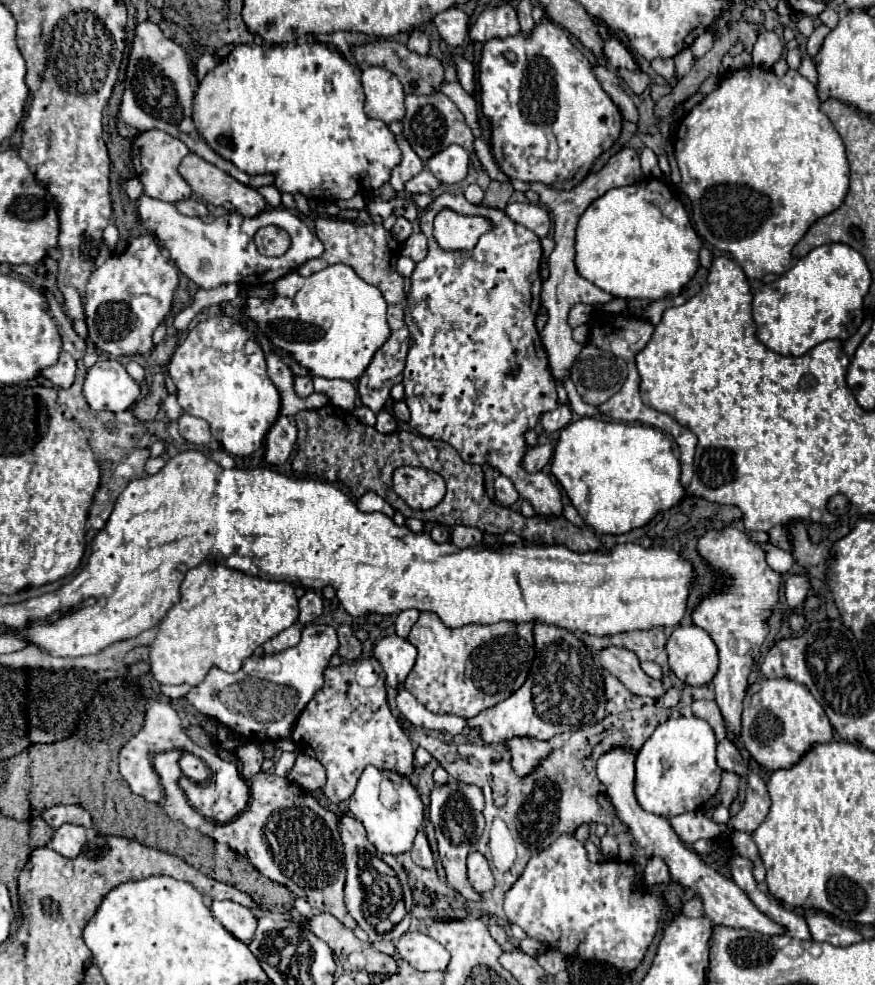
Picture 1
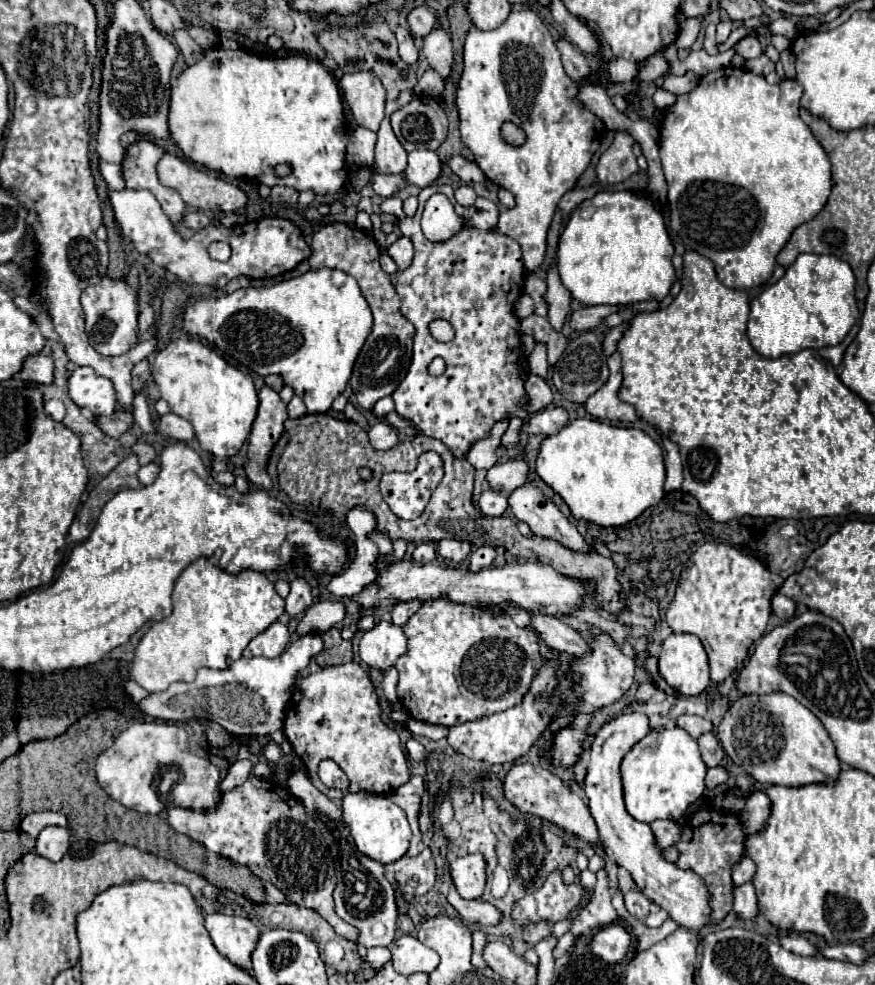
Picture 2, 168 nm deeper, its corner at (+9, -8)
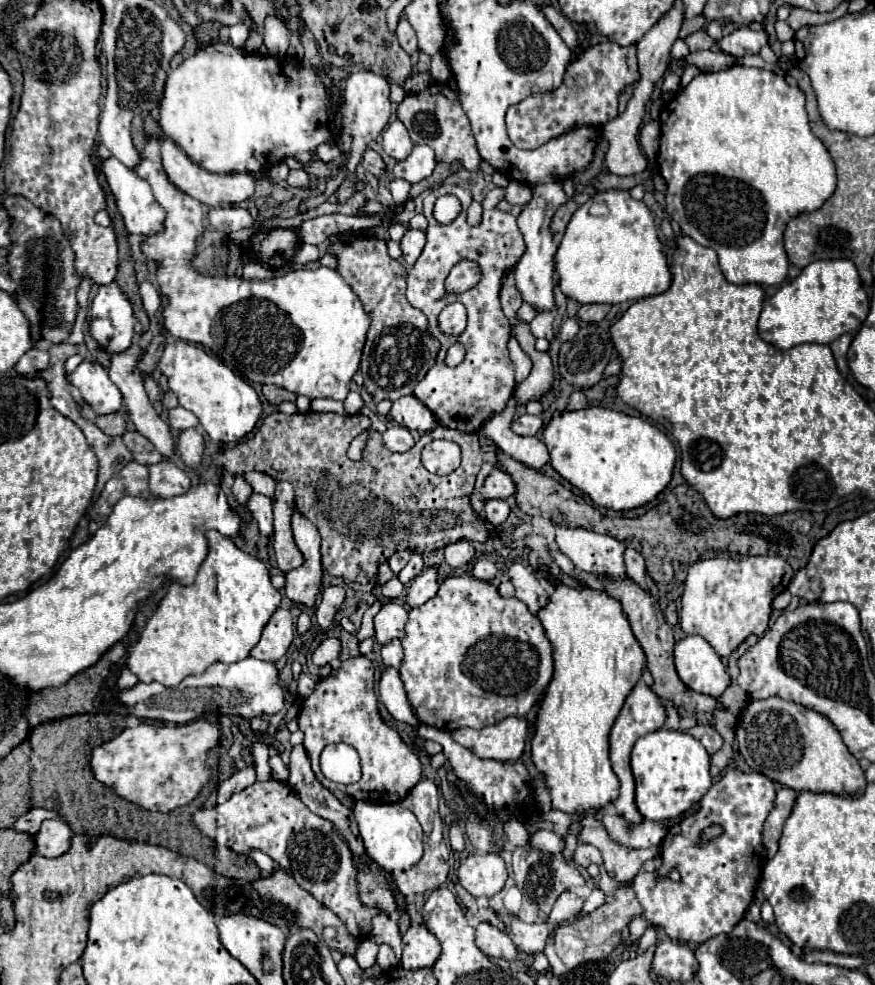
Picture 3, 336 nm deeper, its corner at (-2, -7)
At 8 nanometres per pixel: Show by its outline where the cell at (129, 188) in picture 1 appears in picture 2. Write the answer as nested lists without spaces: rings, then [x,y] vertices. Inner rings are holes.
[[[103,162],[101,164],[101,174],[103,174],[109,190],[115,190],[115,192],[125,190],[125,180],[123,180],[119,164],[107,164],[107,162]]]

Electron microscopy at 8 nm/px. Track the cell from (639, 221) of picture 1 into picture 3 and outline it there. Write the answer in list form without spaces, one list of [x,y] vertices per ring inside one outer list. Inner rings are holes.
[[[604,191],[592,197],[588,203],[578,207],[570,217],[558,251],[554,255],[554,271],[558,273],[558,285],[562,293],[576,303],[622,303],[636,301],[642,297],[650,297],[656,293],[664,293],[672,281],[666,257],[666,245],[658,239],[654,213],[642,203],[634,201],[628,191]],[[596,201],[602,201],[608,207],[608,213],[602,217],[590,215],[588,207]]]

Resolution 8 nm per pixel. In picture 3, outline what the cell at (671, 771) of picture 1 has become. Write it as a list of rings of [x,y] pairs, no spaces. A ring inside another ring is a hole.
[[[658,729],[636,741],[632,749],[632,773],[636,781],[636,807],[650,821],[666,821],[682,815],[712,785],[710,755],[706,749],[692,735],[670,729]]]

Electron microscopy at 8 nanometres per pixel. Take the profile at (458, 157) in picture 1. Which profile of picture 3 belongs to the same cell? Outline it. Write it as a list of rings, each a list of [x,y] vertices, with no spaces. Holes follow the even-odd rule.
[[[414,145],[412,153],[404,161],[396,161],[392,173],[394,177],[406,179],[408,183],[418,183],[428,175],[432,175],[434,165],[436,165],[436,159],[432,149],[428,145]]]

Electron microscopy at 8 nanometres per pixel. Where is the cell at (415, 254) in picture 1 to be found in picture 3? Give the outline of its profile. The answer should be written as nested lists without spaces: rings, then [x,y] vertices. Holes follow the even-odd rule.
[[[408,229],[400,241],[400,249],[402,249],[402,257],[406,261],[406,265],[414,265],[416,259],[420,257],[422,249],[424,249],[424,241],[426,235],[420,229]]]

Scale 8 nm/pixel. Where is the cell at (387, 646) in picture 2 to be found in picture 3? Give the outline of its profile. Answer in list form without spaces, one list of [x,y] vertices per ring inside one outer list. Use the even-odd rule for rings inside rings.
[[[388,601],[382,605],[378,615],[374,617],[374,629],[376,629],[376,639],[384,645],[388,637],[404,637],[404,625],[408,621],[408,611],[404,605],[396,601]]]

